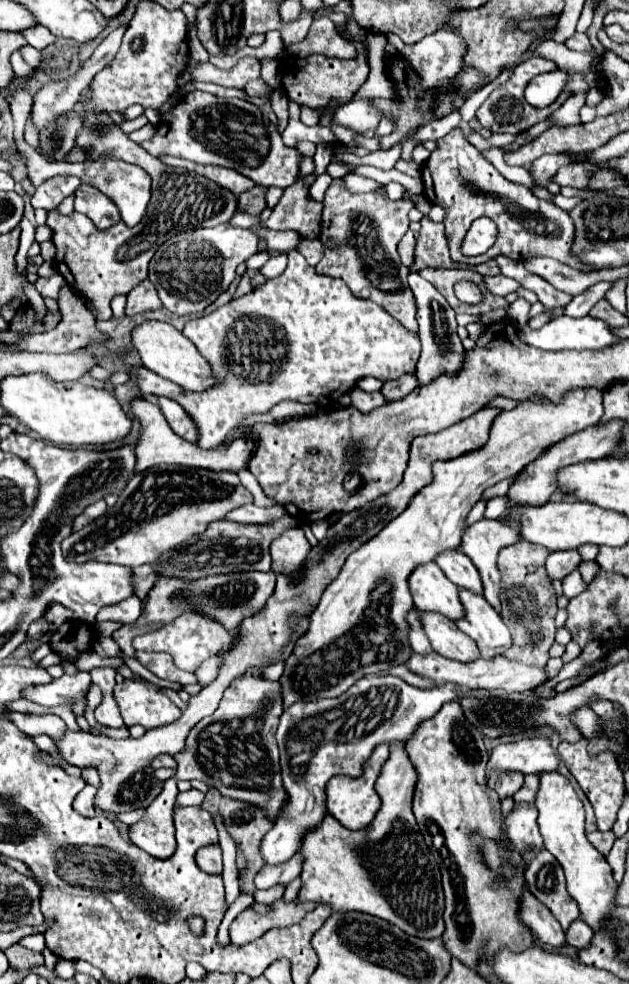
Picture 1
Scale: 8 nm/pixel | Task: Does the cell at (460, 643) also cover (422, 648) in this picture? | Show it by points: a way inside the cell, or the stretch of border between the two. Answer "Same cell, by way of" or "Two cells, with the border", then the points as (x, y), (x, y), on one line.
Two cells, with the border (417, 611), (418, 620), (420, 621), (421, 627), (423, 628), (425, 635), (427, 635), (428, 640), (430, 641), (431, 647), (433, 648), (433, 652)

